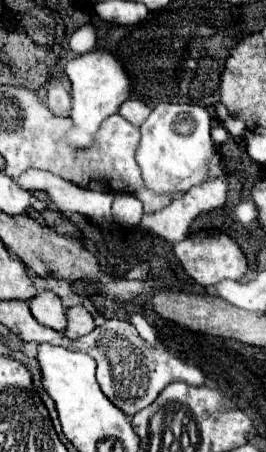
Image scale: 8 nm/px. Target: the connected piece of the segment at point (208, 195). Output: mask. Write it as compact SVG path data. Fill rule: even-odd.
M216 177L206 183L192 187L190 191L176 197L166 209L150 213L142 219L144 227L150 227L152 233L176 243L188 235L190 223L204 211L222 207L228 197L228 177Z

